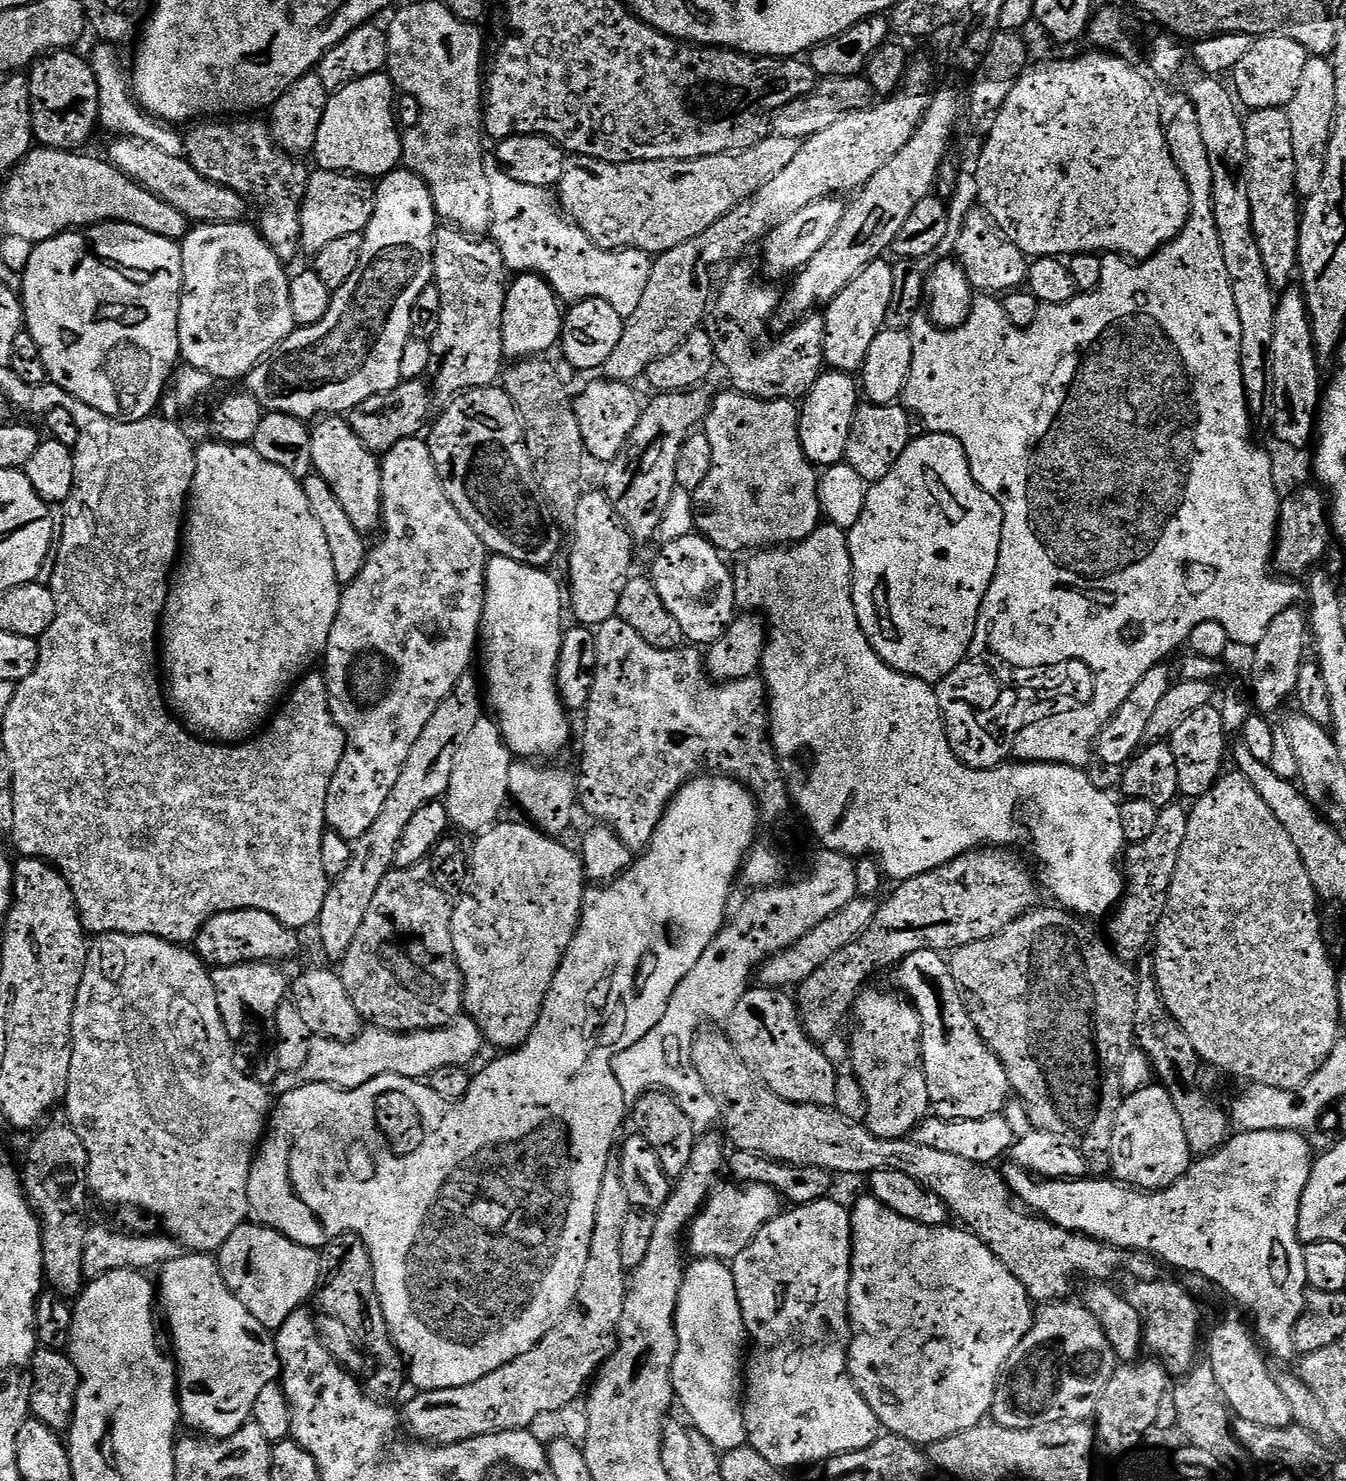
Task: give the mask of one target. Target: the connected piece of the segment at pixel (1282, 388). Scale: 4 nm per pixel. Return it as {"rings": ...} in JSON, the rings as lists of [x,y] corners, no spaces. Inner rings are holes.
{"rings":[[[1296,286],[1286,288],[1277,299],[1274,338],[1271,339],[1271,390],[1269,392],[1268,419],[1273,439],[1292,446],[1306,448],[1313,439],[1322,380],[1318,370],[1318,357],[1313,346],[1308,310],[1304,294]]]}

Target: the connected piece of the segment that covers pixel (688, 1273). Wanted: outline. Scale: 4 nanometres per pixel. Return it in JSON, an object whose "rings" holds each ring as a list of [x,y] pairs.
{"rings":[[[701,1257],[692,1263],[685,1269],[675,1312],[678,1346],[674,1366],[671,1368],[673,1395],[692,1420],[691,1425],[695,1431],[703,1434],[717,1451],[725,1452],[745,1447],[748,1442],[742,1403],[746,1383],[745,1377],[742,1375],[742,1369],[746,1364],[746,1333],[742,1306],[738,1306],[738,1294],[734,1285],[732,1269],[725,1261]]]}

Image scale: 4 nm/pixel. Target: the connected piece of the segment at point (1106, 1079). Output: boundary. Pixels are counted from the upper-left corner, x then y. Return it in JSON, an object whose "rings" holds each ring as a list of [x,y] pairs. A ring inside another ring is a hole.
{"rings":[[[1037,906],[1031,912],[1020,916],[1010,926],[1006,926],[998,934],[973,944],[967,944],[955,949],[950,956],[950,967],[954,982],[960,988],[960,995],[964,997],[964,1005],[968,1011],[970,1022],[976,1027],[976,1033],[984,1040],[984,1045],[996,1055],[998,1062],[1003,1066],[1008,1079],[1009,1089],[1015,1099],[1020,1101],[1026,1114],[1037,1132],[1052,1132],[1072,1145],[1080,1152],[1086,1161],[1087,1167],[1093,1173],[1104,1174],[1109,1171],[1108,1151],[1110,1138],[1114,1130],[1114,1118],[1120,1109],[1122,1093],[1120,1090],[1120,1067],[1126,1054],[1134,1047],[1134,1002],[1136,1001],[1136,982],[1138,972],[1131,963],[1125,962],[1110,951],[1109,945],[1103,939],[1095,940],[1088,933],[1088,928],[1081,917],[1059,907],[1043,908]]]}

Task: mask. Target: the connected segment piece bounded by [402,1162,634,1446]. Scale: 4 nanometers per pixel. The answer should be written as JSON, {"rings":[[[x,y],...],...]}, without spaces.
{"rings":[[[610,1162],[604,1167],[602,1187],[598,1190],[598,1206],[594,1206],[594,1234],[590,1234],[590,1258],[586,1258],[586,1266],[582,1270],[582,1282],[578,1282],[578,1294],[574,1294],[574,1302],[566,1314],[553,1328],[526,1354],[514,1358],[514,1362],[506,1362],[506,1366],[498,1366],[494,1374],[486,1374],[486,1378],[478,1378],[478,1382],[470,1382],[466,1386],[443,1388],[433,1392],[421,1391],[402,1408],[402,1424],[409,1428],[411,1435],[421,1442],[437,1446],[457,1444],[470,1438],[478,1438],[495,1432],[509,1432],[515,1428],[525,1430],[533,1427],[539,1416],[548,1416],[551,1412],[560,1412],[567,1404],[572,1404],[591,1385],[602,1365],[612,1357],[616,1349],[618,1326],[622,1322],[622,1306],[626,1302],[629,1269],[622,1266],[622,1229],[626,1226],[626,1214],[633,1212],[630,1198],[626,1198],[626,1190],[622,1186],[619,1163]]]}

